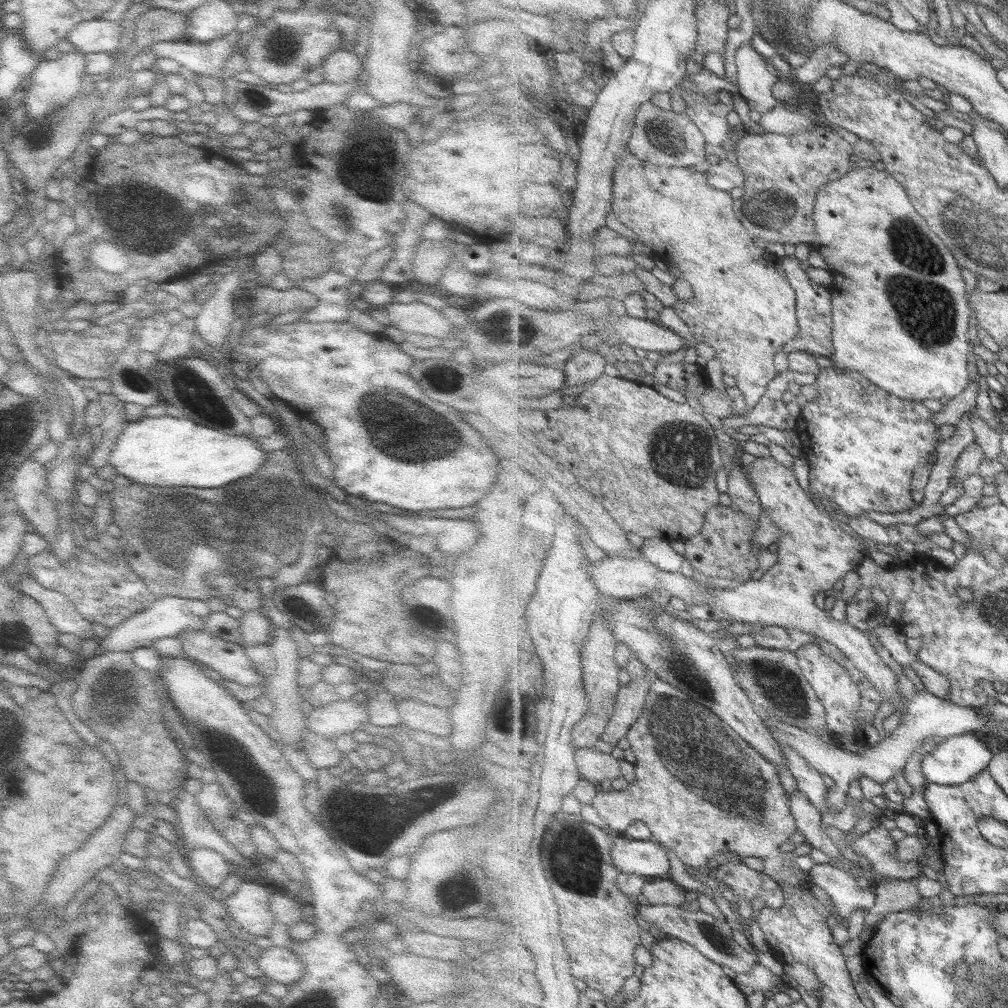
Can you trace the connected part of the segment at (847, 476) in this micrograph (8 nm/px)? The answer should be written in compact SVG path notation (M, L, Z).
M825 367L815 384L819 396L801 408L795 430L801 450L810 464L810 492L814 500L839 504L840 510L849 514L847 518L865 517L867 512L897 514L914 509L917 505L911 496L913 474L917 469L927 467L929 461L933 461L935 451L941 448L940 428L931 422L933 412L921 402L889 394L857 371Z

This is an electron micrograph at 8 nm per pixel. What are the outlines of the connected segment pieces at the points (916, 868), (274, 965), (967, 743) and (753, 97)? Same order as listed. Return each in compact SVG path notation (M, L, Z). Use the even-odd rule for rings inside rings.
M871 825L850 844L858 857L863 857L869 862L875 875L897 881L910 881L912 878L919 878L923 861L899 863L895 859L897 843L891 838L889 830L880 825Z
M270 946L263 950L259 954L259 957L257 957L257 968L262 972L263 980L279 982L279 984L284 985L294 983L304 971L303 965L297 956L293 955L293 952L289 951L289 948L279 948L279 946Z
M960 734L939 741L938 745L930 752L924 753L922 758L922 771L928 783L941 786L955 786L973 780L982 773L992 761L994 753L973 734Z
M753 44L736 50L735 66L738 70L738 90L748 100L752 110L766 113L779 105L773 96L773 87L783 78L767 70L769 60L765 59Z

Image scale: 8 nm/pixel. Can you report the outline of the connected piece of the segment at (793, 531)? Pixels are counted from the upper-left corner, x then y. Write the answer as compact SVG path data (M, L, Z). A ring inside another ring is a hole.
M771 457L758 458L746 468L764 512L781 531L776 543L778 561L760 579L738 583L729 590L713 589L708 604L715 612L726 612L730 618L734 618L735 623L796 628L832 642L855 663L855 668L865 674L865 678L884 696L884 700L892 701L894 711L899 712L902 723L906 704L899 703L895 672L881 660L870 636L847 620L842 622L833 619L825 608L821 609L815 604L815 596L819 592L830 593L839 580L849 572L858 570L866 559L861 542L847 534L839 521L823 514L813 504L807 492L799 486L791 468L779 464Z

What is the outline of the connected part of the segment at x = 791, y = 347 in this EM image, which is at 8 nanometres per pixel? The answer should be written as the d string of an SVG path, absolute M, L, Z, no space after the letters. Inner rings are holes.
M785 255L782 258L789 282L796 290L796 311L800 324L800 336L784 346L785 353L797 351L811 351L827 358L835 352L834 342L832 339L833 319L831 319L831 293L829 288L813 282L807 274L806 267L794 256Z

